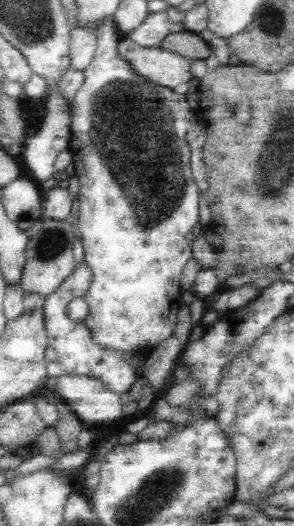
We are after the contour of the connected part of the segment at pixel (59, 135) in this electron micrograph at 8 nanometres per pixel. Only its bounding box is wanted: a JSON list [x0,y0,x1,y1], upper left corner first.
[20,93,70,184]

